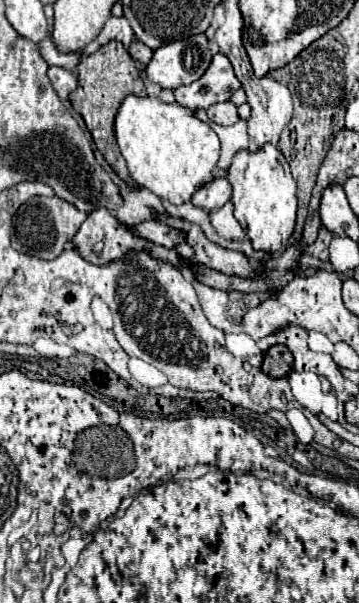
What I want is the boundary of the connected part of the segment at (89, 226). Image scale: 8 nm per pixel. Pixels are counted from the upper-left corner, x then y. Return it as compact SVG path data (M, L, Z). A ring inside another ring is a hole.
M104 207L94 209L92 213L88 213L86 221L84 221L82 227L78 229L78 233L76 233L76 237L72 239L72 243L74 243L74 247L78 249L78 253L80 253L86 261L90 261L90 263L94 263L94 265L106 265L106 263L110 263L110 261L114 261L114 259L120 259L122 255L126 255L128 251L134 251L134 249L148 249L148 251L152 253L152 257L156 257L156 259L168 261L168 263L172 263L172 265L176 265L176 267L188 267L188 261L184 261L176 251L166 249L166 247L160 247L160 245L154 245L154 243L150 243L150 241L146 241L146 239L142 239L142 237L130 233L128 229L124 229L124 227L118 223L118 219L116 219L108 209L104 209ZM100 241L104 241L104 249L102 249L100 255L96 255L92 249L94 249L94 245L100 243Z

